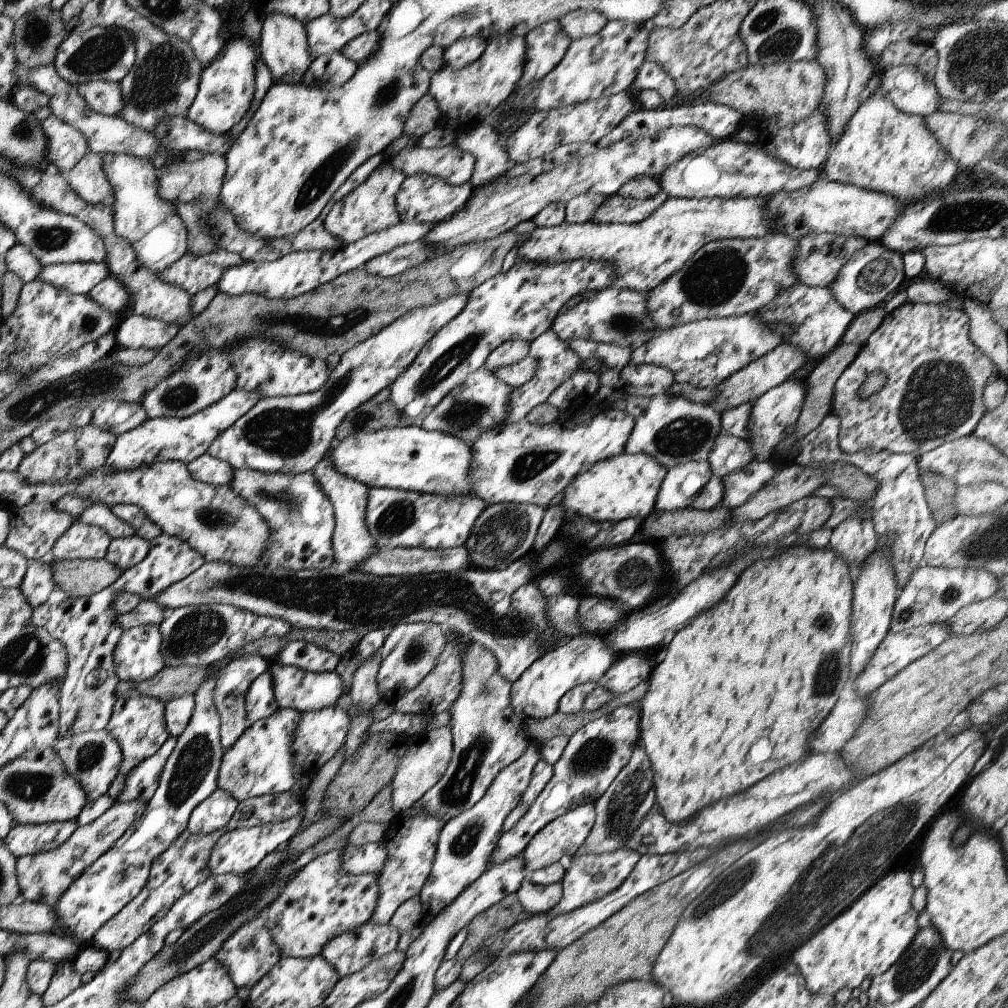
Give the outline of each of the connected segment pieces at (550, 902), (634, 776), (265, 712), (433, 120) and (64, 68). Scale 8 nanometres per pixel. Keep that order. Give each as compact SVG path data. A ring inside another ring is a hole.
M526 878L516 894L527 913L544 914L554 908L562 898L562 881L542 886L532 884Z
M636 747L630 761L610 784L610 787L602 794L595 803L596 819L590 834L582 846L586 854L602 854L622 849L624 842L634 834L634 830L642 824L644 816L656 803L654 792L654 772L648 754L644 748Z
M266 670L250 684L246 696L245 715L247 723L254 724L258 720L272 716L279 705L274 695L274 680L272 672Z
M426 94L410 110L404 122L403 133L413 138L420 137L436 127L440 115L438 103L432 96Z
M94 26L84 32L71 32L60 44L54 69L68 85L92 81L120 83L136 62L136 43L132 34L120 26Z

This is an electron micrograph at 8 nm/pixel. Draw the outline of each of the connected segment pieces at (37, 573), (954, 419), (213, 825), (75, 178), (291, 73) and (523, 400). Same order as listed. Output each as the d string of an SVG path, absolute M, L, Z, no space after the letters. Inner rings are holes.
M49 558L32 560L26 570L21 592L32 609L40 604L45 604L48 596L56 587L54 585L54 572Z
M907 302L888 313L882 324L870 334L868 341L860 348L852 364L838 376L834 384L831 413L840 418L840 450L847 454L868 449L888 450L892 453L917 456L973 433L986 412L982 396L986 381L992 376L995 366L972 344L969 327L970 318L964 309L948 310L944 304ZM875 370L885 374L886 382L877 393L862 399L858 390L868 375Z
M214 790L206 800L194 808L187 823L187 831L204 836L224 828L236 812L238 804L239 801L226 790Z
M89 151L68 173L70 188L88 204L113 206L114 188L104 172L102 155Z
M282 12L268 14L263 20L260 36L259 56L272 73L273 84L299 84L304 72L312 64L312 56L308 52L307 34L304 24L298 18L286 16Z
M552 329L546 330L546 332L530 343L529 356L538 360L538 366L536 366L538 370L536 370L536 374L523 386L512 390L510 402L508 402L508 416L506 416L506 420L502 422L502 425L523 421L530 410L547 402L550 394L553 394L554 390L556 390L562 382L566 382L566 380L572 378L578 370L585 368L582 366L582 360L578 357L578 354L568 346L566 341L562 341L558 338Z

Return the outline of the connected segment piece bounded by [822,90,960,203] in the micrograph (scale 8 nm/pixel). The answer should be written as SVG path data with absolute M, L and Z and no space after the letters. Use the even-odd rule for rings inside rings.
M877 90L860 98L858 110L832 146L822 170L827 180L884 192L909 203L950 186L960 167L930 132L924 117L898 110L892 100Z

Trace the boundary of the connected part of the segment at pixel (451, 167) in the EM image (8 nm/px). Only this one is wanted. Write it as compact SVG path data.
M453 144L442 148L413 145L400 150L386 162L405 176L430 174L446 180L452 186L462 186L470 181L476 160L472 154Z

